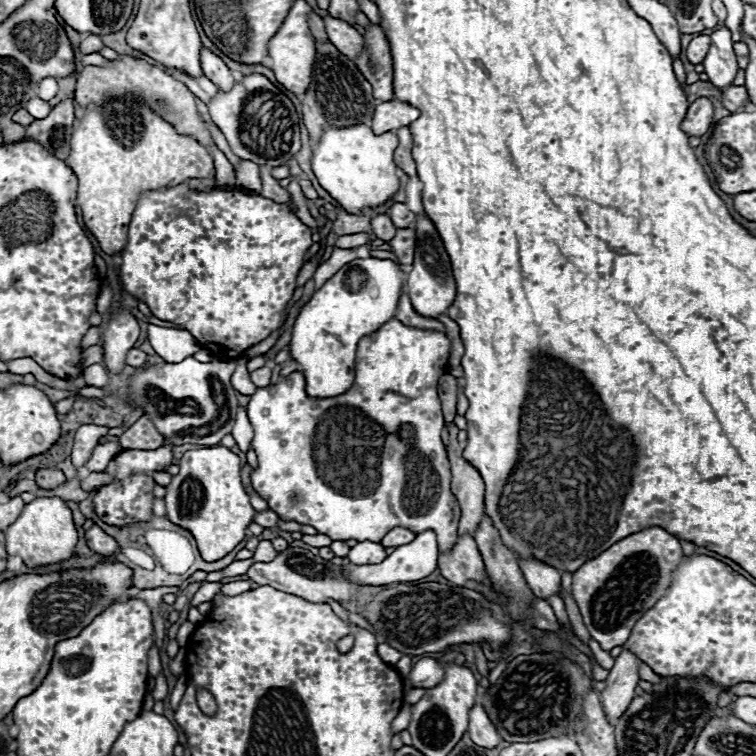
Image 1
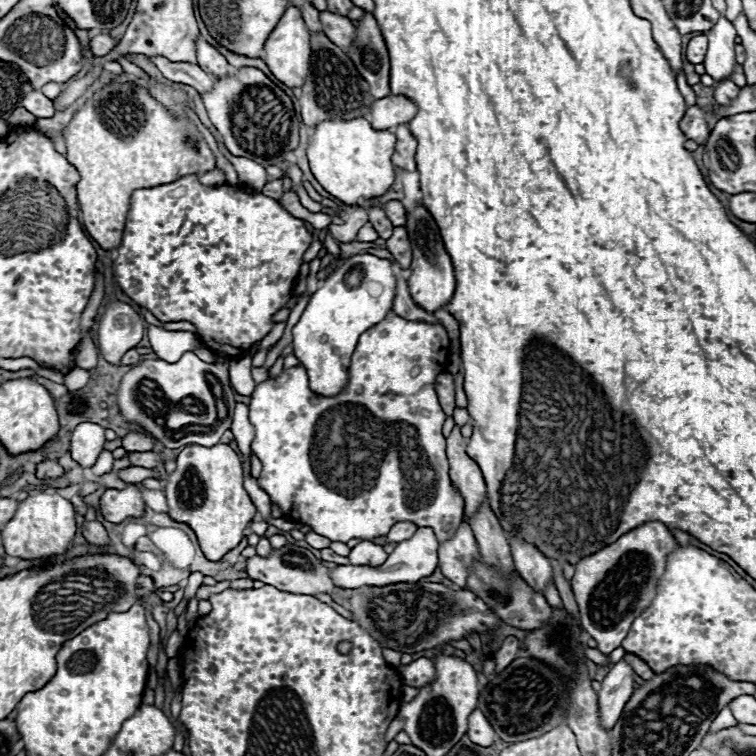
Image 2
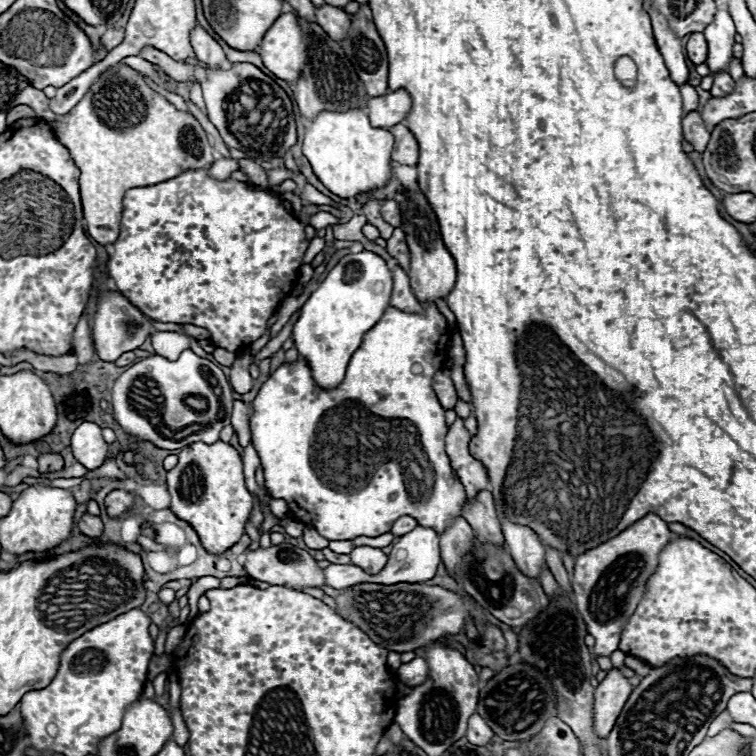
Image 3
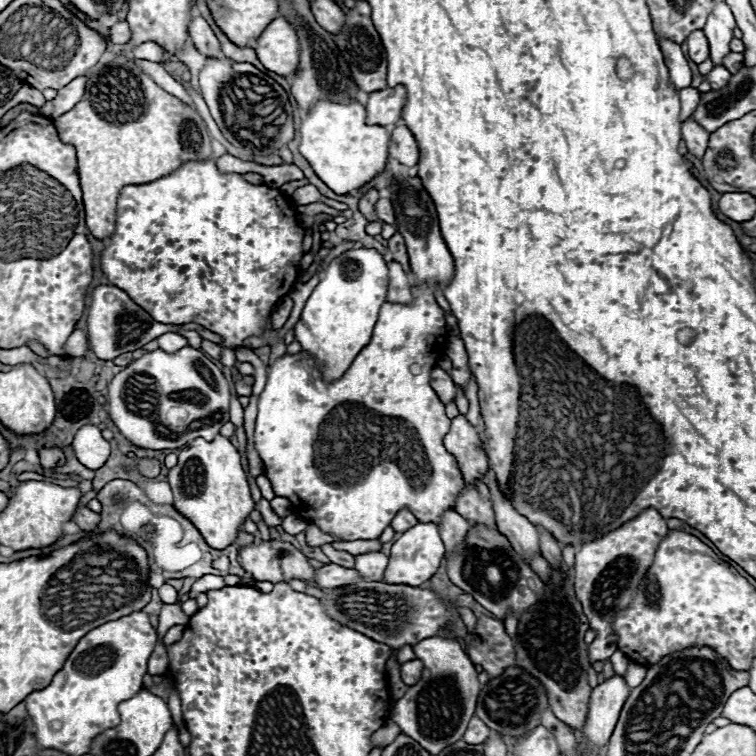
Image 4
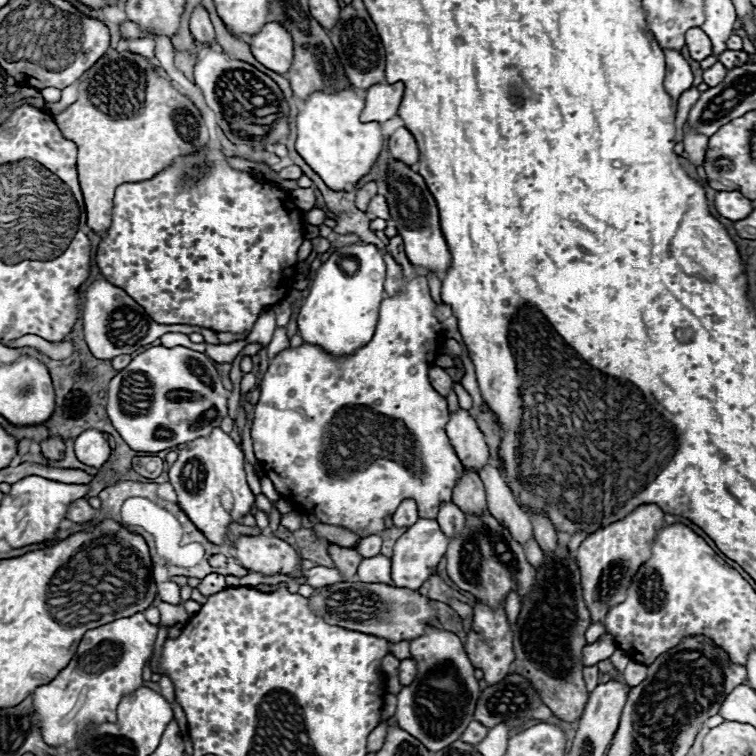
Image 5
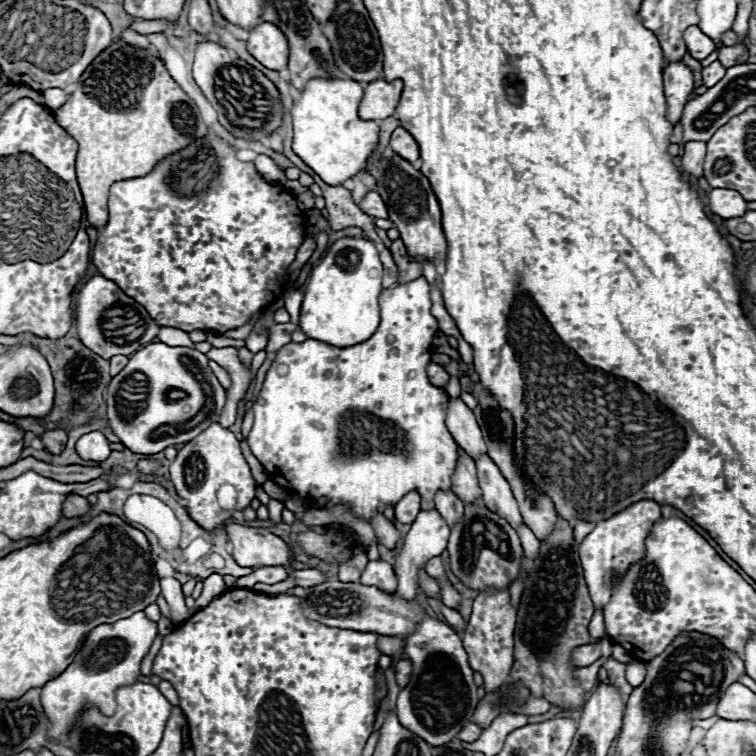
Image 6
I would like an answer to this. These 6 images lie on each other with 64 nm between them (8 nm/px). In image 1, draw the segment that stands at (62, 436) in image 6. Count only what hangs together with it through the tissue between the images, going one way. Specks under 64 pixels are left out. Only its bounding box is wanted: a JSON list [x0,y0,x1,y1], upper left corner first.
[36,468,66,490]

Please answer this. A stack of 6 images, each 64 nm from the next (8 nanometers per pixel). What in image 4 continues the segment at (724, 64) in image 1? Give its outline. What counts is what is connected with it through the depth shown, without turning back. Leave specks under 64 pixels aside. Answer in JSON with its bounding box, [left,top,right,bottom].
[704,2,734,66]

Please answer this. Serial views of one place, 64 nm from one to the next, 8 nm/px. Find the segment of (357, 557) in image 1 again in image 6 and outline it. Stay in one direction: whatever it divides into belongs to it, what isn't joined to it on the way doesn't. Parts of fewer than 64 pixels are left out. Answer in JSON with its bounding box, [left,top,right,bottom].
[360,560,396,592]

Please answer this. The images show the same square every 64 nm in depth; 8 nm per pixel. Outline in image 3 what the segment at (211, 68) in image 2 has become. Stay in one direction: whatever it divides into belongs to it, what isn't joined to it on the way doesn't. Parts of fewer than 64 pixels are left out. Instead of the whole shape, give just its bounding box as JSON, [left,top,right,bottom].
[192,24,230,70]

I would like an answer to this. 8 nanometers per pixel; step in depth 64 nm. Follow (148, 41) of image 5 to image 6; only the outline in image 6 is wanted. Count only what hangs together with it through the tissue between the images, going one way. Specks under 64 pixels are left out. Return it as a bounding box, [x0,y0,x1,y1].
[122,28,150,50]

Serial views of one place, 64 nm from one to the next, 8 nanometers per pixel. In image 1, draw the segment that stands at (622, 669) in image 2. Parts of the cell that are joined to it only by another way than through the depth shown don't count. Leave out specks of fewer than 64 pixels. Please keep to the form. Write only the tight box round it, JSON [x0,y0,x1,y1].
[602,648,640,722]

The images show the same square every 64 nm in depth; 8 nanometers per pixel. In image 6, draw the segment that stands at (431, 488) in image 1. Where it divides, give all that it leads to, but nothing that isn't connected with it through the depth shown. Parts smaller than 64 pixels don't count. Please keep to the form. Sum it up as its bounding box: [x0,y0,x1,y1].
[248,276,458,522]

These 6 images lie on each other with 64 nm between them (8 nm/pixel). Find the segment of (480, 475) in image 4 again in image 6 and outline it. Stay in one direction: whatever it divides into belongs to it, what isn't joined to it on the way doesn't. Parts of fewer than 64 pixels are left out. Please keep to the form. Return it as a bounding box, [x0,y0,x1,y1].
[446,398,486,460]

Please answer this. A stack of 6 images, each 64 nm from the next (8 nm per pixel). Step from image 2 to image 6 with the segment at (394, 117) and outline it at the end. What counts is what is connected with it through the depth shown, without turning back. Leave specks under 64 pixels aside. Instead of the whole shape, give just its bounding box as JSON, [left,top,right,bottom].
[360,80,402,120]

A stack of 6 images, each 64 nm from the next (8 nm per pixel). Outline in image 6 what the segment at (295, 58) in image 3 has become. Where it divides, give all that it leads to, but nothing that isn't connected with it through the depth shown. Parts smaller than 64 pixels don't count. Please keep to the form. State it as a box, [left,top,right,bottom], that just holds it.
[246,22,290,70]

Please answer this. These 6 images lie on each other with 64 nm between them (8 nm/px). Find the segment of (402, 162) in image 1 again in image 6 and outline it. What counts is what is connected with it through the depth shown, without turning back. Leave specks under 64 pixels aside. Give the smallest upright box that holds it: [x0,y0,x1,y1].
[390,126,420,162]

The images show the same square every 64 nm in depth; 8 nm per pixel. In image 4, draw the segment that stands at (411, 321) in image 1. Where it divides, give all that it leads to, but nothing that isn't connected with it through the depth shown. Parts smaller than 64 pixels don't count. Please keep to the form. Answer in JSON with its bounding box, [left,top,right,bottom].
[388,262,412,304]

